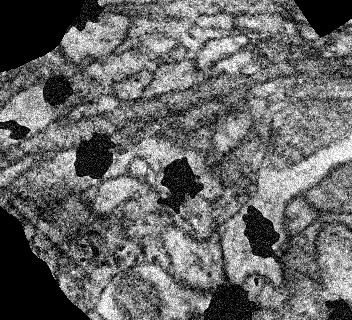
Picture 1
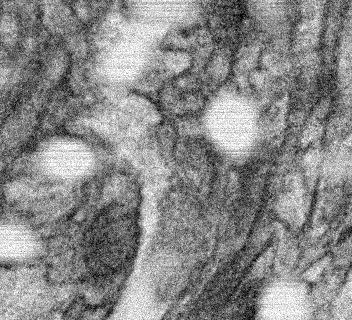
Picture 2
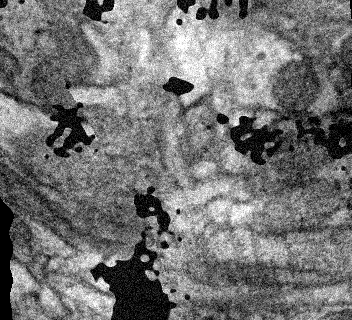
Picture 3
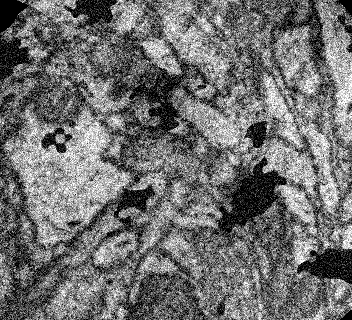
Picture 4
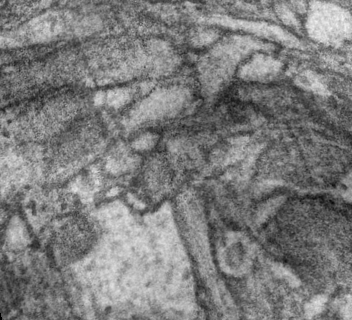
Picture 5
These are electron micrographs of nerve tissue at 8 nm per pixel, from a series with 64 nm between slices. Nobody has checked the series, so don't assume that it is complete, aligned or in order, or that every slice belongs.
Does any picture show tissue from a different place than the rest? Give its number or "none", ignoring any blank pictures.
none

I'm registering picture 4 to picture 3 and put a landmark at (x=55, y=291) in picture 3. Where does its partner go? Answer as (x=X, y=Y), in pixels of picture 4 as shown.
(x=341, y=201)

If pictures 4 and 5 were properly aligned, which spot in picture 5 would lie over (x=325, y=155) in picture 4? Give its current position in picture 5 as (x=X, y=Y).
(x=231, y=17)

